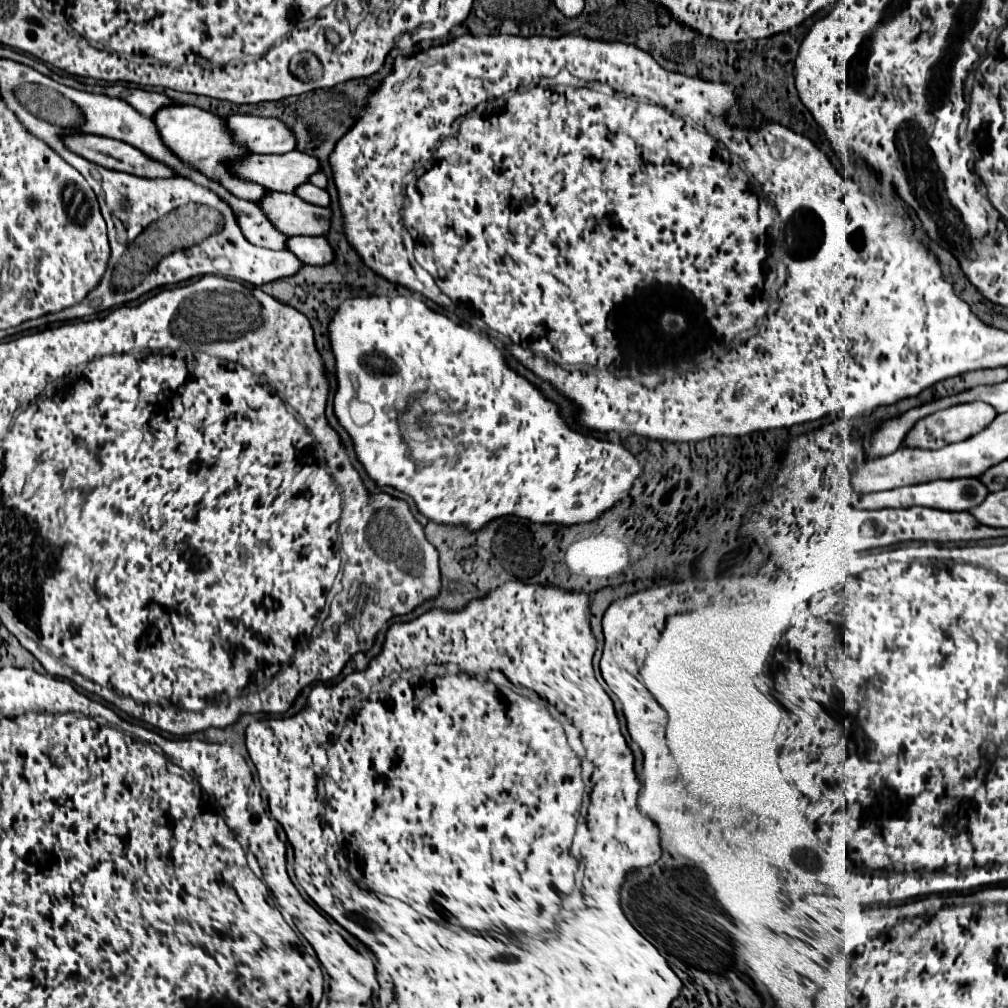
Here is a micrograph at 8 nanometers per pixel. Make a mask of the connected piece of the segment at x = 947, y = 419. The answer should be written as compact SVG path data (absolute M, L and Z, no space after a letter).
M982 401L952 405L948 409L942 409L918 419L916 425L904 437L904 443L908 447L918 447L918 449L940 449L952 441L962 441L964 437L972 437L972 433L978 433L980 429L984 429L984 425L992 421L992 417L996 417L996 411L992 409L992 405L982 403Z

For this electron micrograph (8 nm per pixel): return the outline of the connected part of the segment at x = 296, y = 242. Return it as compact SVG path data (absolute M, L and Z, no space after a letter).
M288 237L286 249L306 265L326 265L334 259L334 251L324 237Z

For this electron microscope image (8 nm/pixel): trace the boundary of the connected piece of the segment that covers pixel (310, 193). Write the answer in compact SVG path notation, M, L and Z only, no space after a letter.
M306 183L306 185L300 185L300 187L296 187L294 195L298 195L300 199L304 199L306 203L320 205L320 207L328 207L328 203L330 203L330 197L328 197L328 193L326 193L324 189L318 189L318 187L314 187L312 183Z

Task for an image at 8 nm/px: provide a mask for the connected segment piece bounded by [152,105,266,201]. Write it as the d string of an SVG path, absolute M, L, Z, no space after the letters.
M168 105L156 111L156 115L152 117L164 145L186 165L190 165L192 169L204 173L206 177L210 177L212 181L220 183L224 189L228 189L232 195L240 197L240 199L250 199L250 201L258 201L260 197L264 197L266 189L260 185L252 185L250 181L240 181L238 177L232 177L228 173L226 163L232 161L234 157L242 157L248 151L234 145L230 139L230 133L224 125L224 119L218 115L212 115L200 107L192 107L192 105Z

